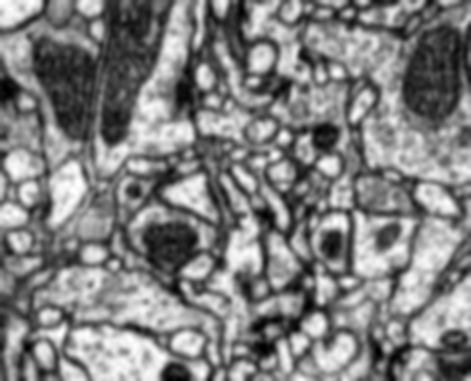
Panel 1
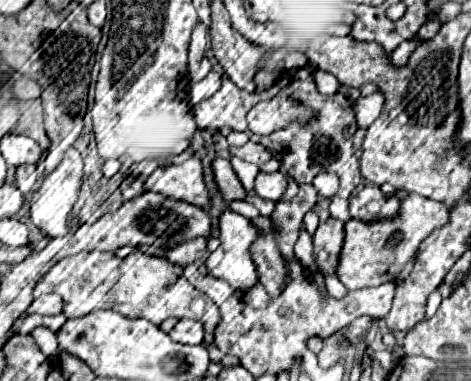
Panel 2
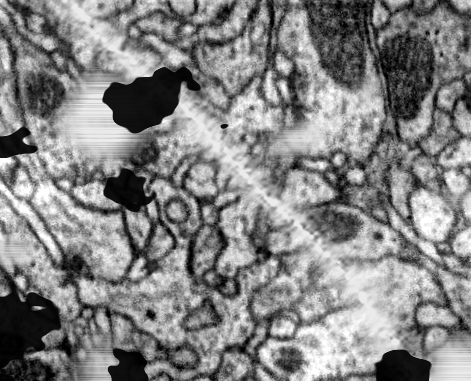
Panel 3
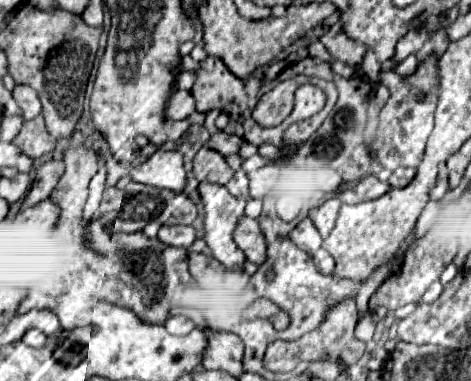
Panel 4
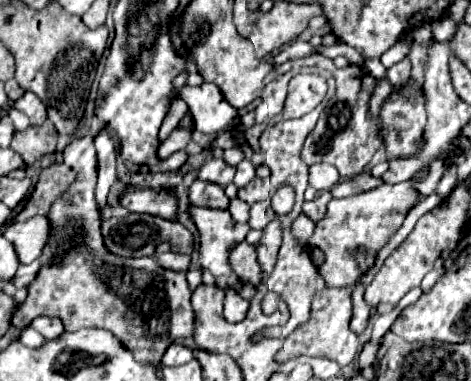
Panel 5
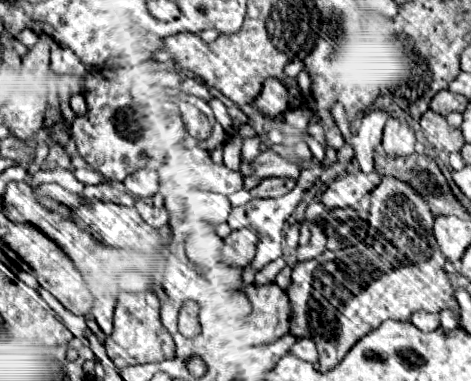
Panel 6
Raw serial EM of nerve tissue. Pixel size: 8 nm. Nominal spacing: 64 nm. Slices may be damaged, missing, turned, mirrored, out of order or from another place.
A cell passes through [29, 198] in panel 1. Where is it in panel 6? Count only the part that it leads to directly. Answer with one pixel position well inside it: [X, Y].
[470, 181]

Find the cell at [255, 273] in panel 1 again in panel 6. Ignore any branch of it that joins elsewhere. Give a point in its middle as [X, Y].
[267, 216]

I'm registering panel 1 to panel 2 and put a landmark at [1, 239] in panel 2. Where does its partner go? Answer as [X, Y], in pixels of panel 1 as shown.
[0, 252]

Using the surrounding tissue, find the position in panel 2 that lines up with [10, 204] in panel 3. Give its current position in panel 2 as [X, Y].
[454, 211]

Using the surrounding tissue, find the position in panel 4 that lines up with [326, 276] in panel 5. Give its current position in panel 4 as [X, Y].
[330, 282]

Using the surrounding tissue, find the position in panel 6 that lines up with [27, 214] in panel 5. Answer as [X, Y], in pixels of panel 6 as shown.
[449, 207]

